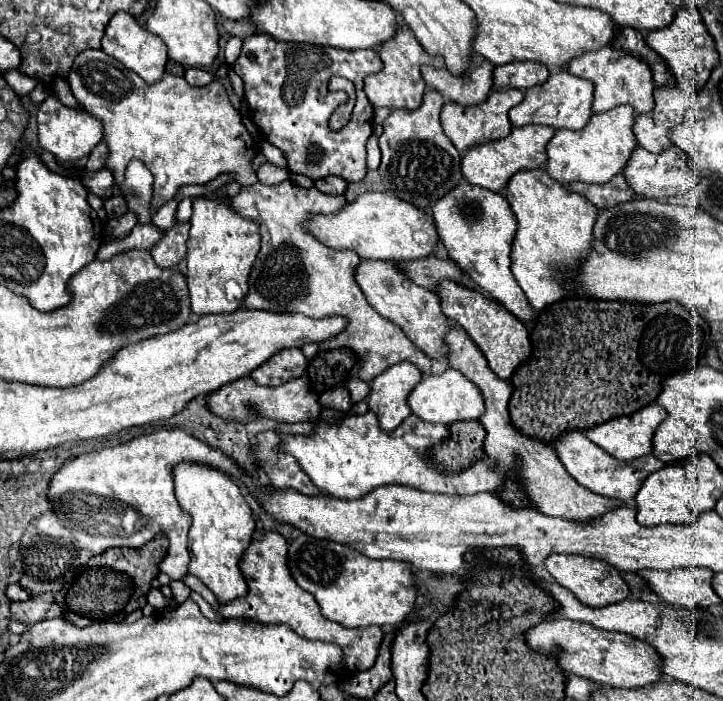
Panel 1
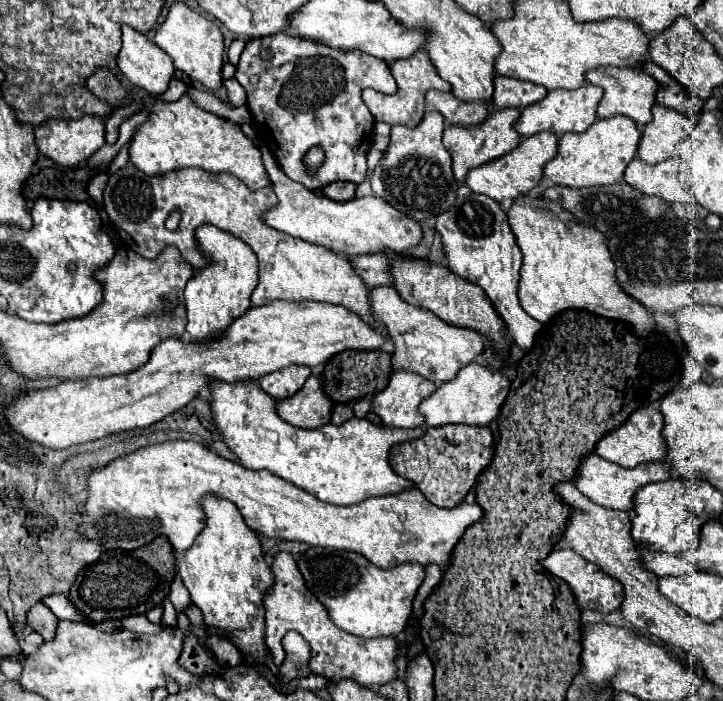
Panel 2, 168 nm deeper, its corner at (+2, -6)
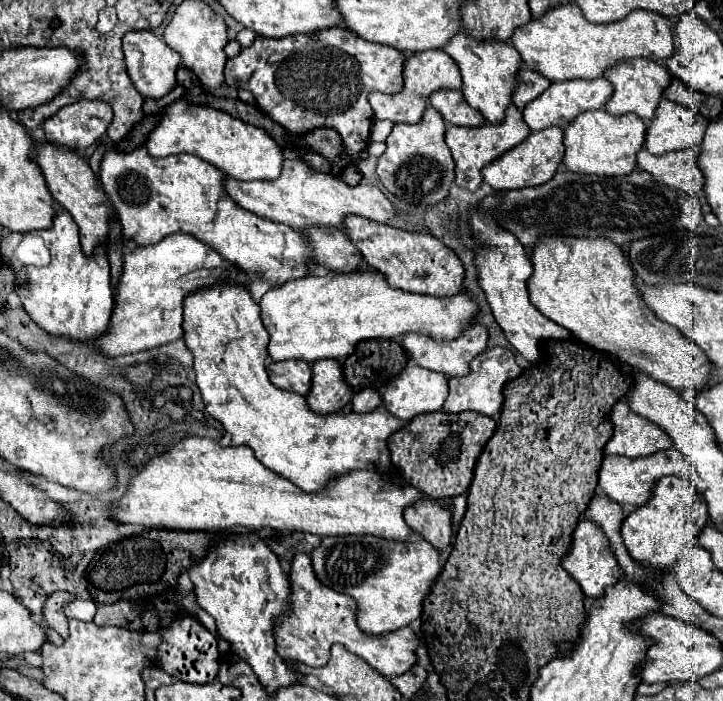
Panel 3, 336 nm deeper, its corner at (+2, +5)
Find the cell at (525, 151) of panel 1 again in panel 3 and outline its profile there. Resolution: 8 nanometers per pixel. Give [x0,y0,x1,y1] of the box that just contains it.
[483,127,563,191]

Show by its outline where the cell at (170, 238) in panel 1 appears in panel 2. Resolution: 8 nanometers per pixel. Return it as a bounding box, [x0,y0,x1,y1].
[103,164,379,328]

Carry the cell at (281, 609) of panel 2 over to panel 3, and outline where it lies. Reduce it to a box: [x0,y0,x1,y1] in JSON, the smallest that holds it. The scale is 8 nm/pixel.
[275,553,421,679]

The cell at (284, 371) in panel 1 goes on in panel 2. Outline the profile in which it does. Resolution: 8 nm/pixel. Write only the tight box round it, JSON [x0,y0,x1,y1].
[259,364,311,400]

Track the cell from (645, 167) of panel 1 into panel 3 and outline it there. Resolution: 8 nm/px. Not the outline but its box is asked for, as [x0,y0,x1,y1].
[637,145,703,195]

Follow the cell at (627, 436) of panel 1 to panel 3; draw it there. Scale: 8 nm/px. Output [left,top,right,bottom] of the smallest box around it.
[605,401,671,457]

